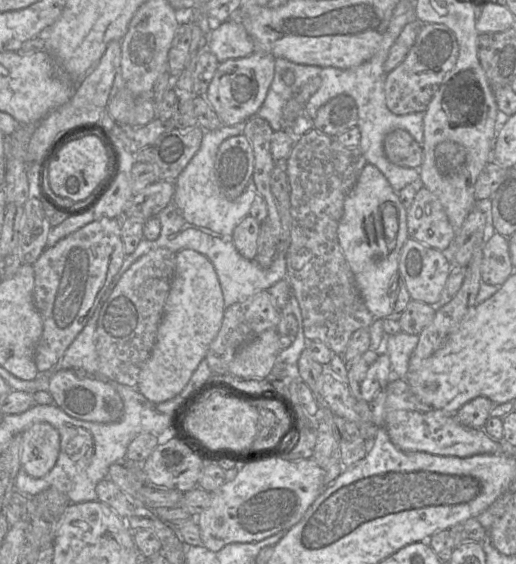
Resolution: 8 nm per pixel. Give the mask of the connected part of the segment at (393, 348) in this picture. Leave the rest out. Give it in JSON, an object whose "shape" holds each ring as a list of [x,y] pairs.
{"shape":[[[404,332],[390,335],[387,338],[386,354],[392,365],[393,376],[406,379],[409,360],[418,342],[418,335],[409,335]]]}

